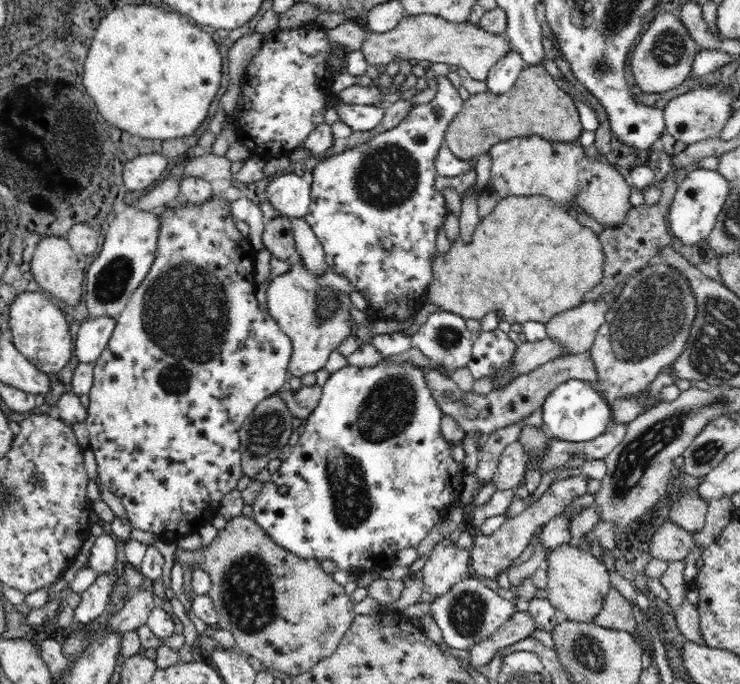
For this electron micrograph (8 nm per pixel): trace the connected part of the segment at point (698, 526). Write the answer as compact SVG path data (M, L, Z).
M684 488L680 498L670 506L670 522L682 526L684 530L696 534L706 526L706 516L710 512L710 504L700 498L700 494L692 488Z

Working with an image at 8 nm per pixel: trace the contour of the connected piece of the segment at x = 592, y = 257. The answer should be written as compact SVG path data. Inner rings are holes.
M508 196L508 198L502 198L498 200L498 204L494 206L494 210L484 216L478 224L478 230L474 230L474 236L468 244L464 244L460 238L450 246L450 250L446 254L438 254L436 260L432 262L432 282L430 286L424 290L426 292L426 302L434 304L440 308L440 312L454 312L458 314L460 318L464 320L482 320L486 314L490 312L504 312L504 318L508 324L514 324L514 326L520 326L520 324L526 324L526 322L540 322L540 324L546 324L550 322L556 314L564 312L564 310L570 310L570 308L576 308L584 302L584 296L594 290L600 282L602 282L602 270L604 270L604 262L606 262L606 254L604 254L604 246L600 244L600 238L594 230L582 226L576 218L572 218L564 208L556 206L550 198L544 198L544 196Z

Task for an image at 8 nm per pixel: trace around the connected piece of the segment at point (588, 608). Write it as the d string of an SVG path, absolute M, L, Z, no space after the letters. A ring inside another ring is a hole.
M560 546L550 552L548 556L548 602L558 610L558 614L564 620L572 622L594 622L594 618L600 614L606 596L610 594L610 574L604 564L600 564L590 552L578 548L578 546Z

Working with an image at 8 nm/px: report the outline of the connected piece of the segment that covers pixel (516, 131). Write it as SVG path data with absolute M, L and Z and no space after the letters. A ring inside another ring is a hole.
M542 64L522 70L506 94L472 94L446 128L446 146L456 158L470 162L498 142L530 138L536 132L542 132L542 138L550 142L578 142L584 132L574 100L556 86L554 76Z

